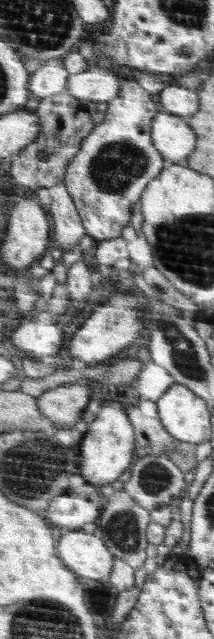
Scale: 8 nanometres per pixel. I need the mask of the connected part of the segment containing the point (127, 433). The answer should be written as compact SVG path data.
M106 401L96 419L81 441L81 472L87 483L109 491L110 483L122 481L126 484L133 477L133 465L138 460L136 429L129 411L121 401Z

